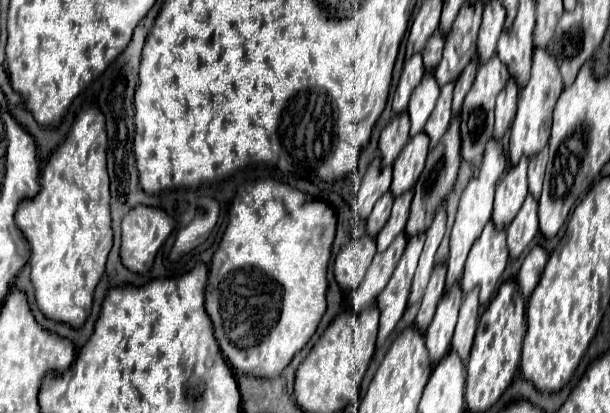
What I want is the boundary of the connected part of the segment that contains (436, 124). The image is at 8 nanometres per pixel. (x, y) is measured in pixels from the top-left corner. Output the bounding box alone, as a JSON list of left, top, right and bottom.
[424,82,454,148]

